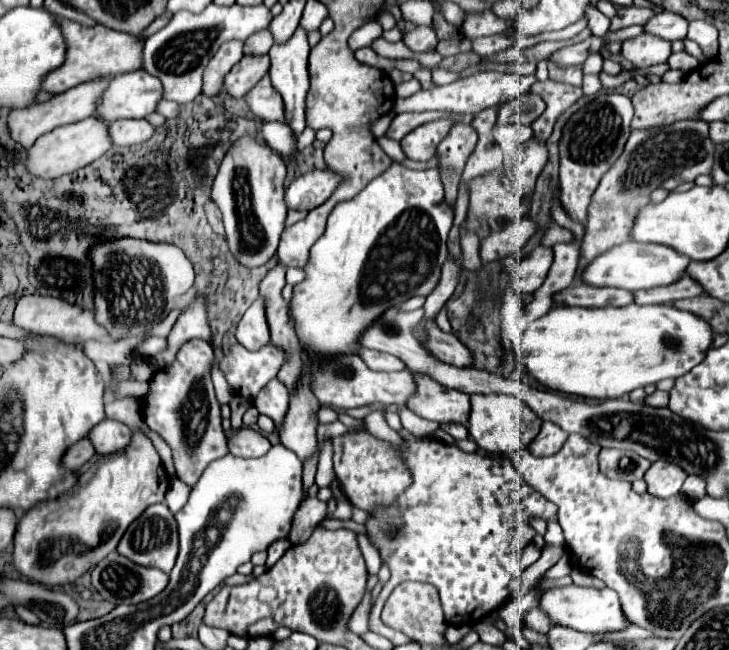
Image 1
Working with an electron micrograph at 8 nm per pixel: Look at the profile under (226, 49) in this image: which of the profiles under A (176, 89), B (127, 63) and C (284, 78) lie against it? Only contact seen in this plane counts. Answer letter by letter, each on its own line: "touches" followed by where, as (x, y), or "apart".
A: touches (212, 57)
B: apart
C: apart

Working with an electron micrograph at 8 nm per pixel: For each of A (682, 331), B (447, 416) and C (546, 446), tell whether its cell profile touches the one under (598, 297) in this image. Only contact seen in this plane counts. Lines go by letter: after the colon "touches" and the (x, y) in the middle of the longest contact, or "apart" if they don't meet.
A: touches (599, 307)
B: apart
C: apart

